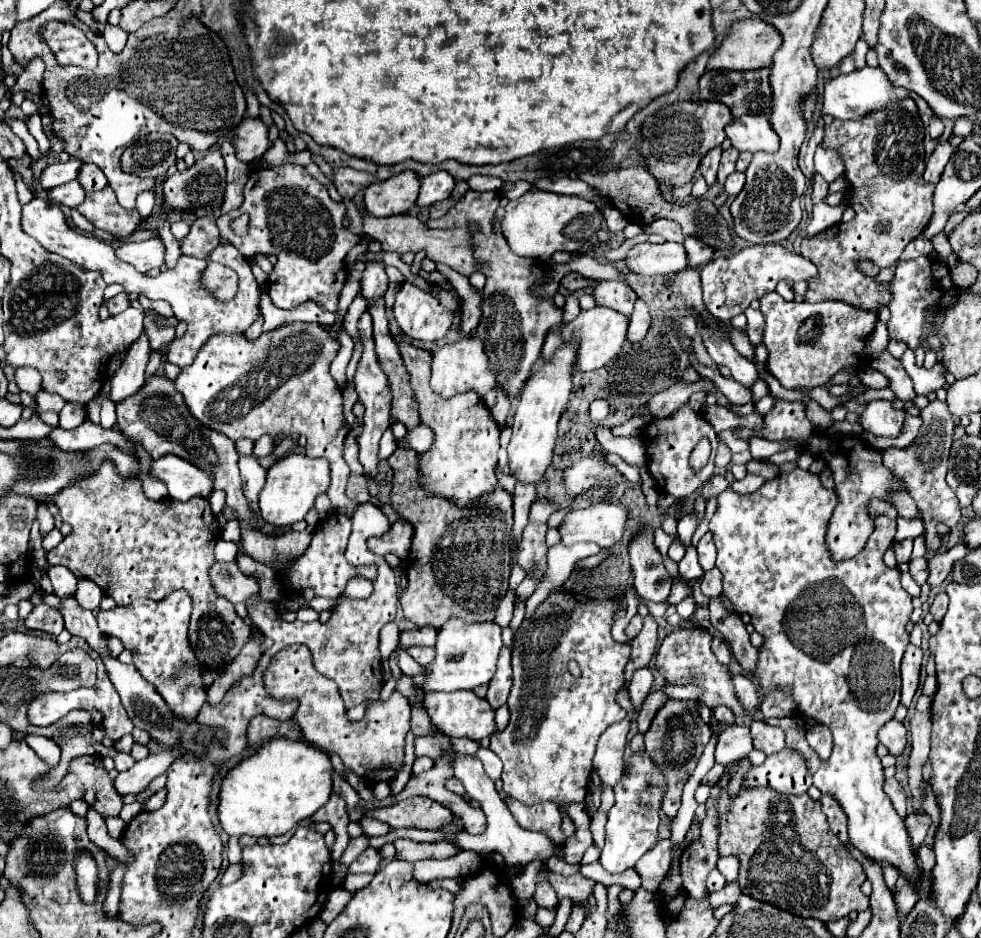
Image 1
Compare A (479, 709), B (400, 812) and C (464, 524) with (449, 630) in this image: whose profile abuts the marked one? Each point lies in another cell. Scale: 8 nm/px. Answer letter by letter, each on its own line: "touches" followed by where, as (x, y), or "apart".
A: touches (450, 691)
B: apart
C: touches (464, 621)

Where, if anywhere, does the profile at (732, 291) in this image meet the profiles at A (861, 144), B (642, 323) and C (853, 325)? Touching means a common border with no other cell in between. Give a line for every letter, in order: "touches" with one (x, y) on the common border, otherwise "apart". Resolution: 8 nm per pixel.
A: touches (813, 265)
B: apart
C: touches (766, 293)

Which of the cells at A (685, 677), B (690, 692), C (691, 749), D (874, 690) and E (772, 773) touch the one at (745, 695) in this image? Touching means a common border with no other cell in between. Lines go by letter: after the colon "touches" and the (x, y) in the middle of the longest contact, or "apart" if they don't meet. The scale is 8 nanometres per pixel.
A: touches (735, 694)
B: apart
C: apart
D: touches (756, 684)
E: apart

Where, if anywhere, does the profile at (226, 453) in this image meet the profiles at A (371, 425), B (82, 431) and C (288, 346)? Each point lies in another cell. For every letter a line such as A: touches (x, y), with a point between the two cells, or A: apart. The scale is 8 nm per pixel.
A: apart
B: touches (121, 432)
C: touches (198, 419)

